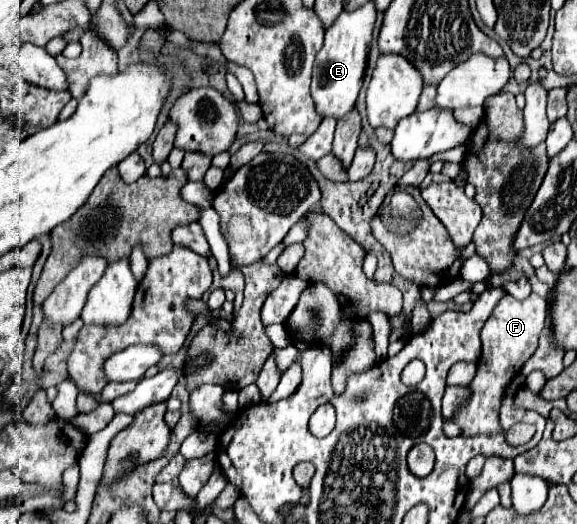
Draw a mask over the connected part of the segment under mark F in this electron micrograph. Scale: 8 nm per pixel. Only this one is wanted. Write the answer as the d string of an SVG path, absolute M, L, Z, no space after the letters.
M531 294L527 300L515 300L511 296L505 296L493 308L493 314L489 316L489 320L481 330L483 352L481 352L477 374L469 384L471 400L455 416L455 422L463 428L465 436L473 436L481 432L485 434L501 432L499 406L501 406L503 392L507 384L521 372L521 366L533 356L533 350L537 350L543 322L545 322L545 300L537 294Z

